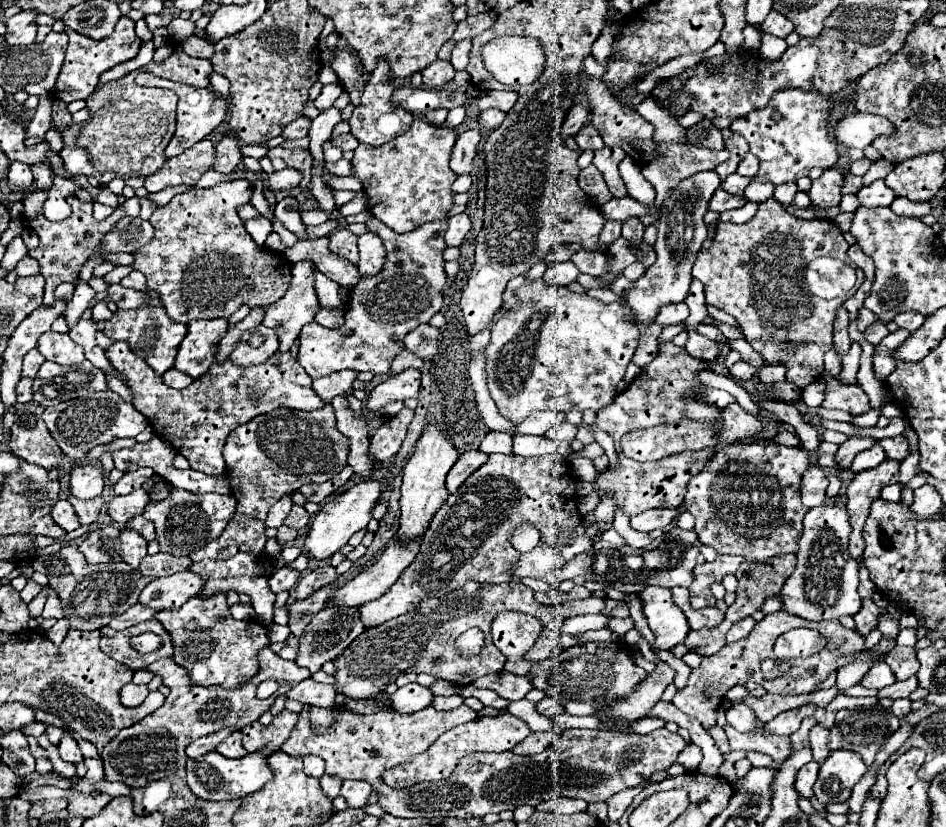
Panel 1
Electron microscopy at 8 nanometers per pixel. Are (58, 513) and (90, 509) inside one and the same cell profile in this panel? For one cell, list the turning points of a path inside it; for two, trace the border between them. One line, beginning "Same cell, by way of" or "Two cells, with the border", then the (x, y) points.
Two cells, with the border (65, 498), (73, 505), (73, 508), (75, 509), (75, 512), (77, 513), (77, 516), (79, 517), (79, 520), (81, 521), (82, 525)

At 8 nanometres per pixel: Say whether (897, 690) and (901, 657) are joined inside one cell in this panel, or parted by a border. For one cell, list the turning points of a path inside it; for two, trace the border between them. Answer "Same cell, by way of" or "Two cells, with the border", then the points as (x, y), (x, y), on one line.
Two cells, with the border (896, 681), (905, 681), (908, 680), (911, 676), (918, 675)

